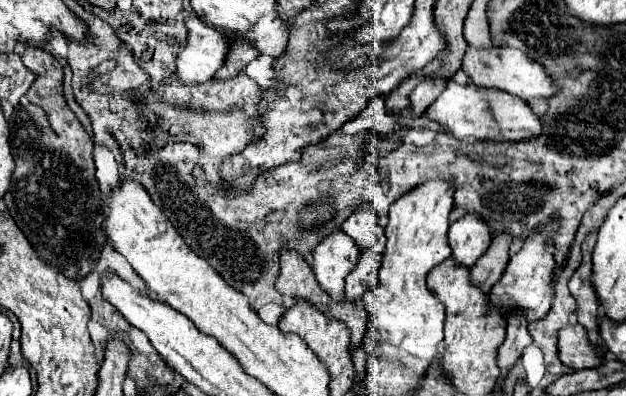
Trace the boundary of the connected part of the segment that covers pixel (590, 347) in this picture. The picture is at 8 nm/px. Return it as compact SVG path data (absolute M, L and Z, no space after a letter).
M580 324L566 326L558 332L558 352L560 360L572 368L572 370L584 370L584 368L596 368L606 360L608 350L596 344L590 344L586 340L586 328Z

